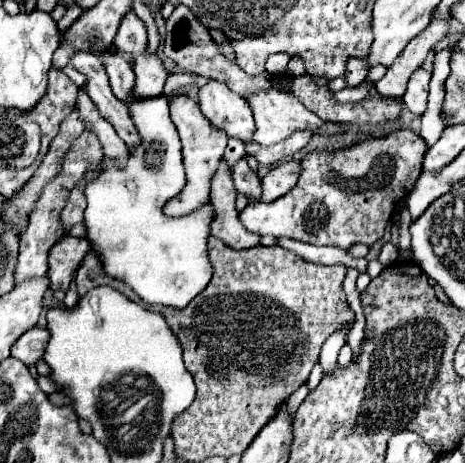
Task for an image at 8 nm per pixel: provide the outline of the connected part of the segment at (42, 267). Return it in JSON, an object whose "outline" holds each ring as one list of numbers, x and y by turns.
{"outline":[[84,129,84,133,72,141,72,145,66,153,66,161,62,163,60,173,52,181,48,181,46,187,42,189,42,195,36,201,34,211,30,213,28,229,22,233,18,269,16,269,16,283,24,281,24,279,30,279,30,277,42,277,42,275,48,273,48,253,62,239,62,235,66,233,66,229,60,223,60,213,66,207,70,191,84,179,86,171,92,165,98,165,102,161,102,157,104,157,102,145,100,145,100,141,98,141,98,137,92,129]]}

